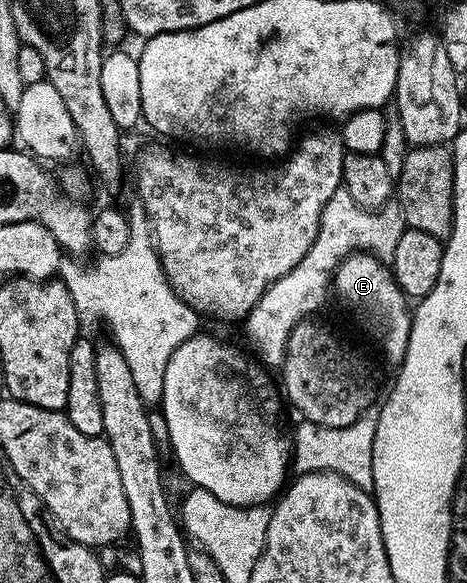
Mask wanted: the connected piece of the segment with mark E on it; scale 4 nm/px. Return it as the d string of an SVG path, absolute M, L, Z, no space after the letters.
M349 254L333 273L331 290L335 298L337 294L338 300L373 333L373 338L381 345L382 352L394 364L405 361L413 316L410 303L403 291L397 287L392 271L386 263L373 254Z

